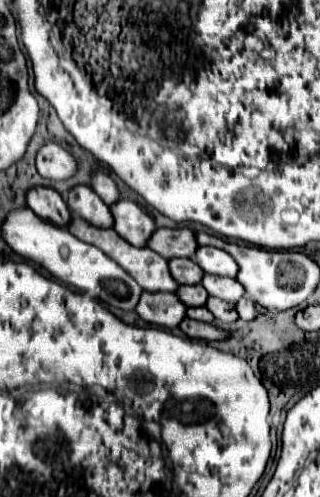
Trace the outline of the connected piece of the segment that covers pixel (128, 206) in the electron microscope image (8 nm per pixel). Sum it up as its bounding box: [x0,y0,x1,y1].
[109,199,155,247]

